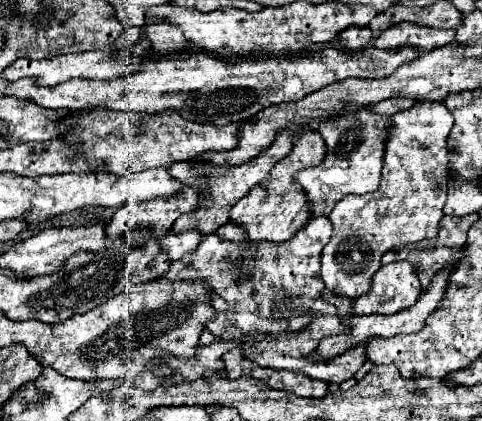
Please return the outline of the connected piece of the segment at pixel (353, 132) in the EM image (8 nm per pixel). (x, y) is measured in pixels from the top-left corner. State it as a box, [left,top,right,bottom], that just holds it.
[297,107,389,215]

